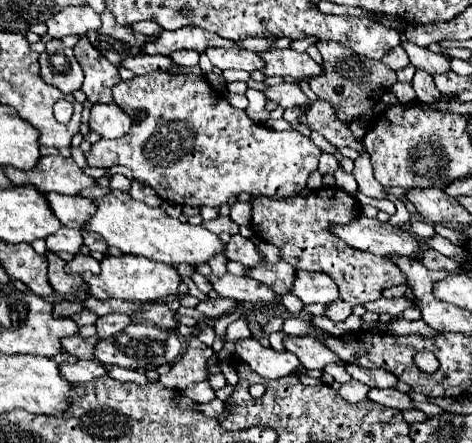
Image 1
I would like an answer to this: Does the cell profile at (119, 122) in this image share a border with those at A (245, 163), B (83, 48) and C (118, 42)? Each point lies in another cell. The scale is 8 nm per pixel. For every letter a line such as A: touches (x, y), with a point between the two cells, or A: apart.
A: touches (126, 114)
B: touches (103, 102)
C: apart

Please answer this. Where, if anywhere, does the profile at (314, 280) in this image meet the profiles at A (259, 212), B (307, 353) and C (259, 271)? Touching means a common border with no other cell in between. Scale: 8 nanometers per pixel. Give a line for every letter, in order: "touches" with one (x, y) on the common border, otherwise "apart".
A: touches (327, 276)
B: apart
C: touches (292, 281)

